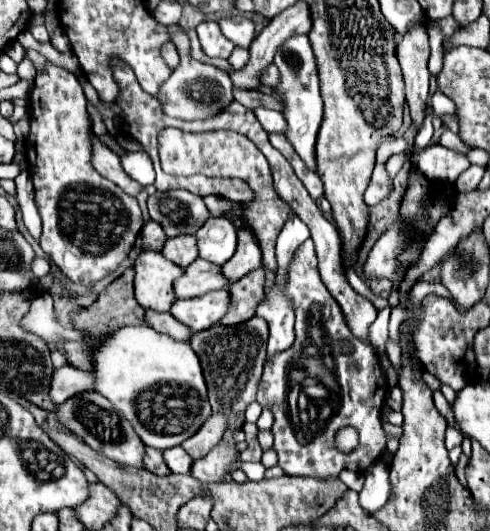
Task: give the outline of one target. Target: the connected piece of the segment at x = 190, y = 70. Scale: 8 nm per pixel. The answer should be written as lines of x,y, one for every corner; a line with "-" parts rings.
179,25
168,28
180,55
180,64
173,70
169,80
161,84
161,94
157,94
155,98
163,104
163,112
167,116
175,116
181,120
205,120
209,116
215,116
217,112
221,112
221,108
233,102
233,82
229,80
229,74
211,64
193,60
190,53
184,56
184,49
190,48
188,36

